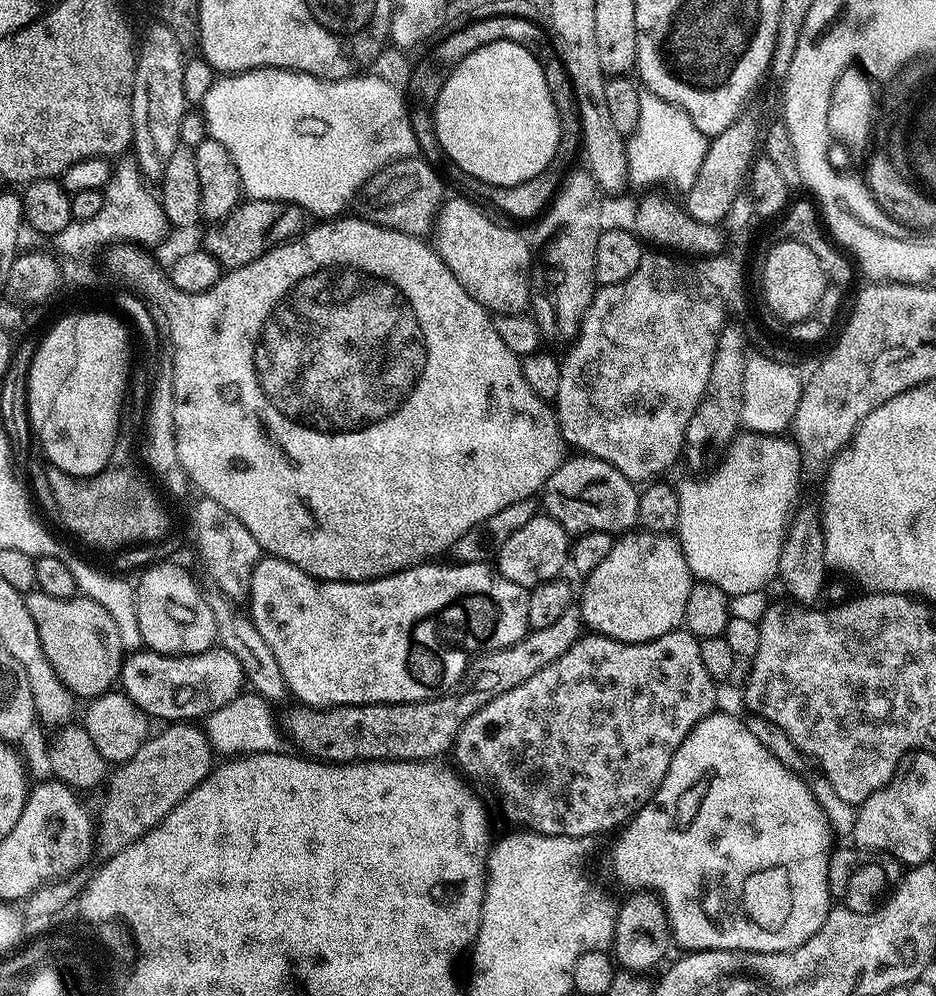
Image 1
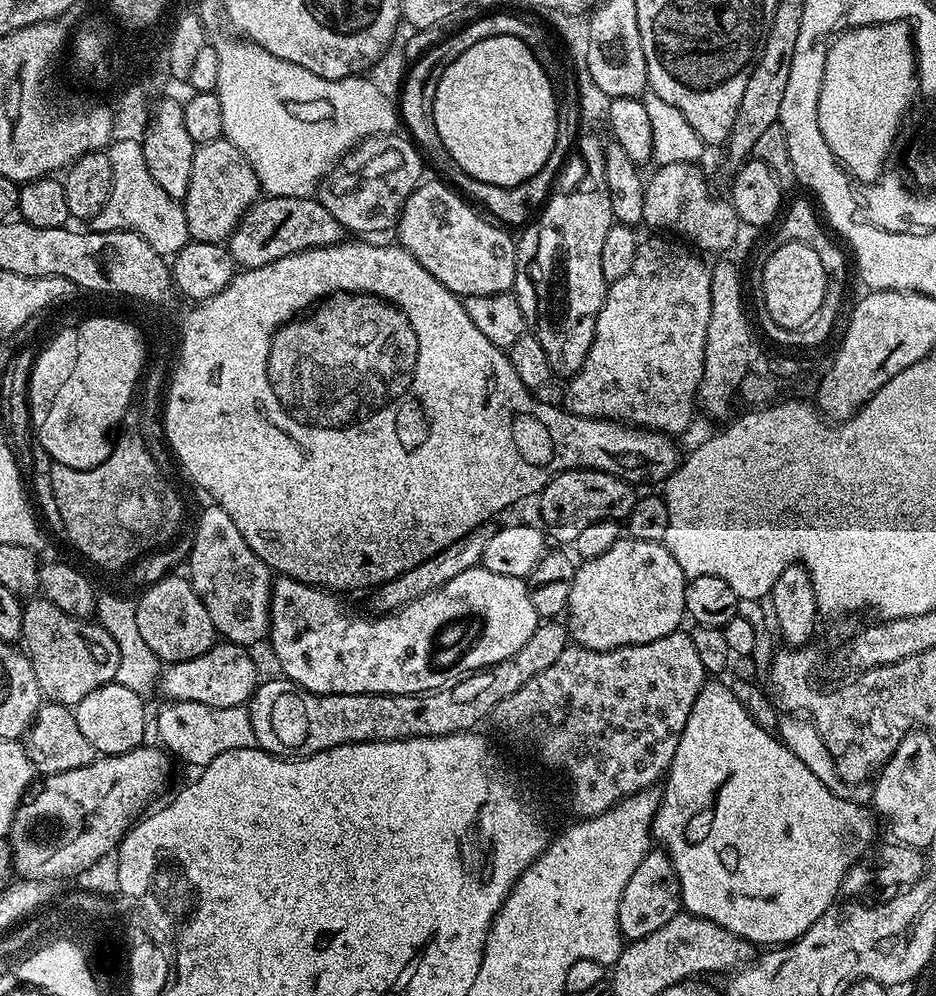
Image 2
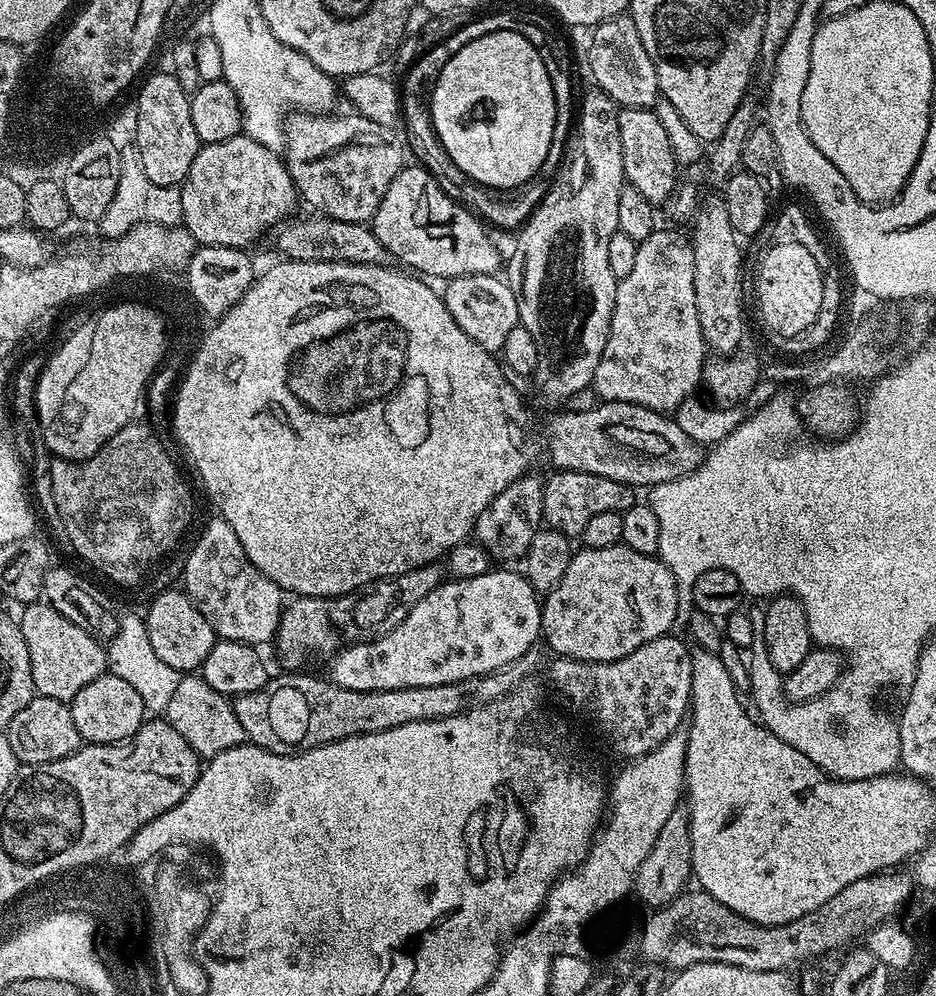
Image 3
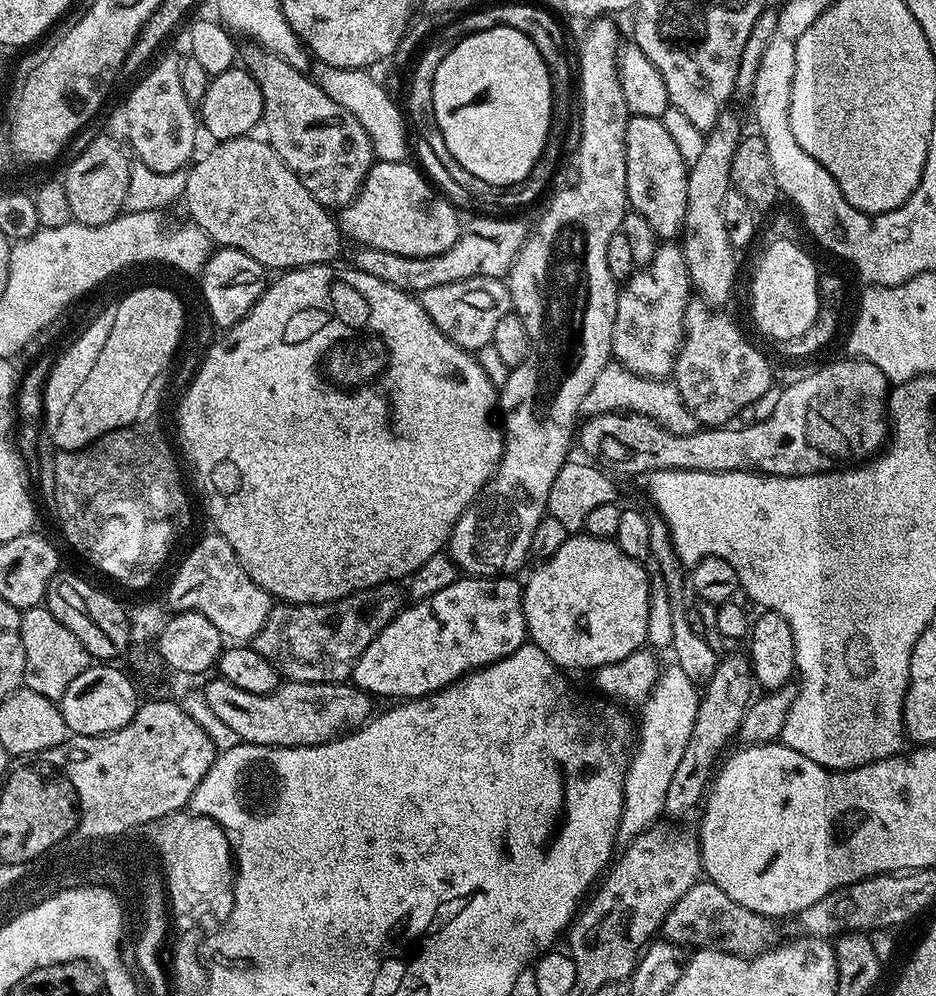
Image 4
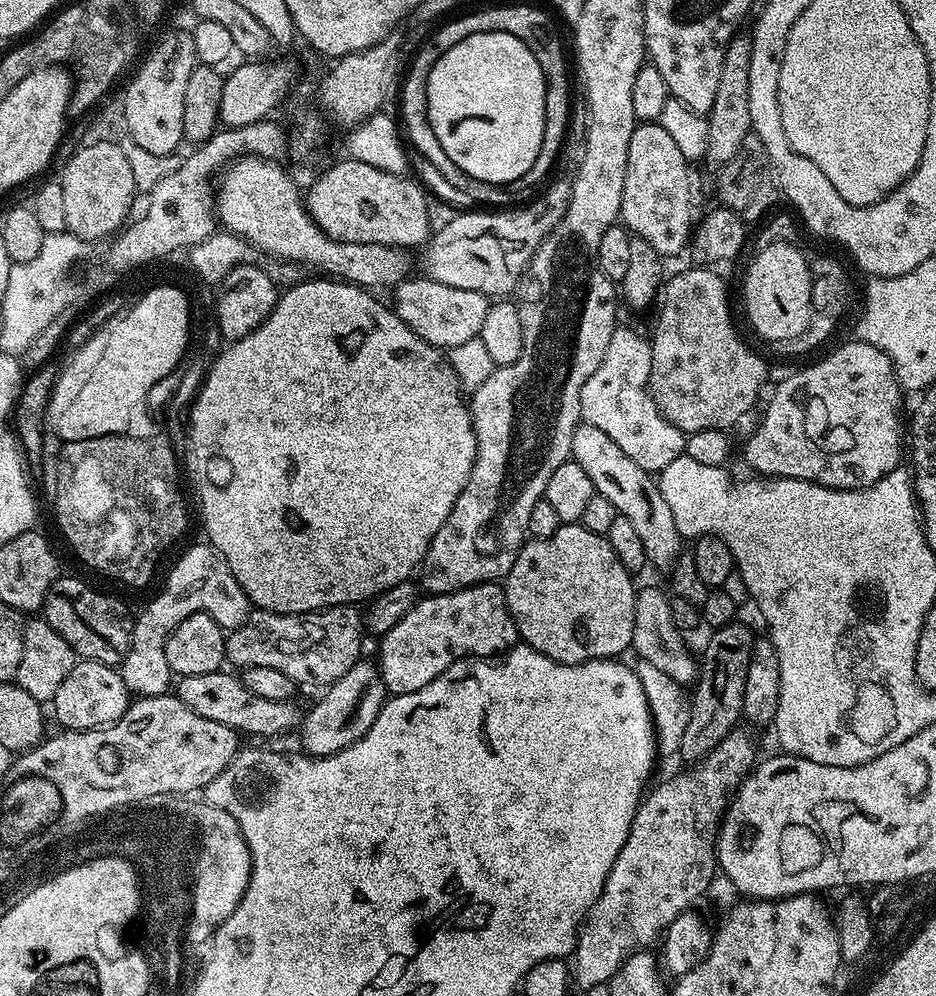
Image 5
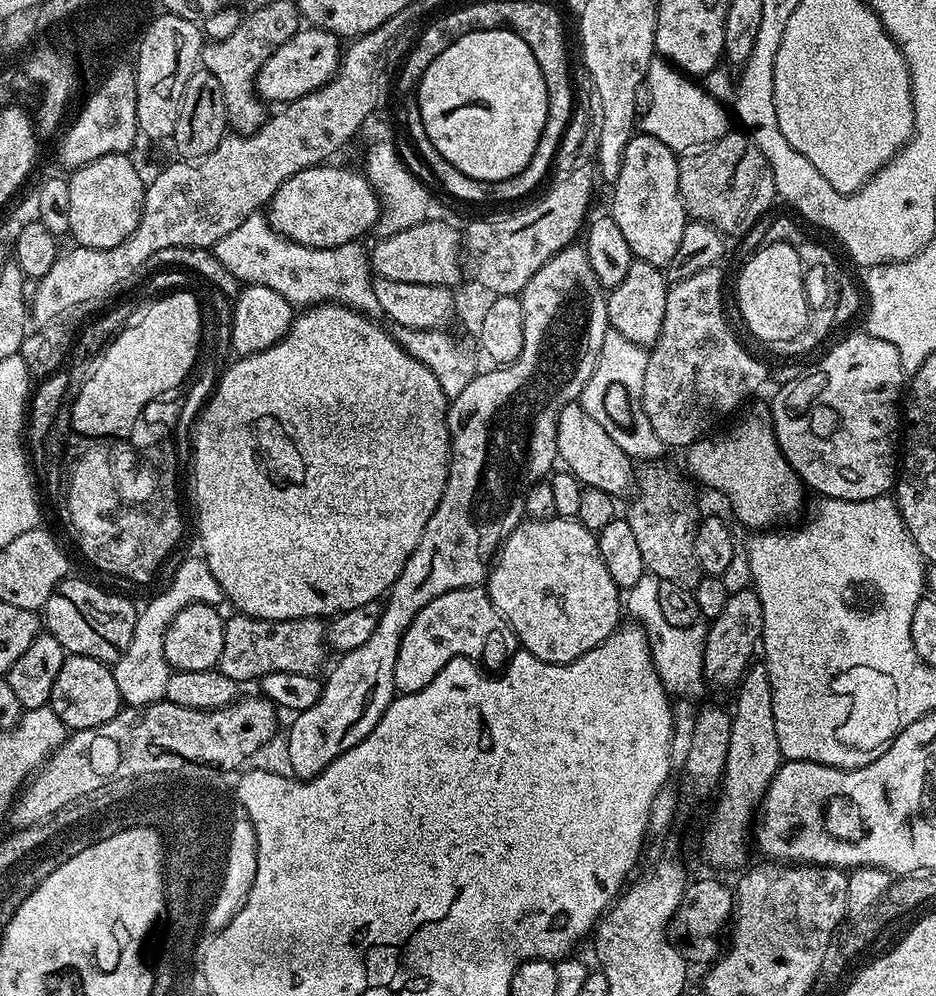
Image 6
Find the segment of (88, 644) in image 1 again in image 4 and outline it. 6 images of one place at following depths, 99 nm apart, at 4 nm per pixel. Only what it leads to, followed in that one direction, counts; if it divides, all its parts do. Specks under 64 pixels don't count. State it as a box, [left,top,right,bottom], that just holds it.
[20,606,90,701]

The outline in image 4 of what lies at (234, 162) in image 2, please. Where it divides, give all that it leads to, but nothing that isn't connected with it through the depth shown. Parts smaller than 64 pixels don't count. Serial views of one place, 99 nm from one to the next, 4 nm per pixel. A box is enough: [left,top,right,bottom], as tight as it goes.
[182,135,342,270]

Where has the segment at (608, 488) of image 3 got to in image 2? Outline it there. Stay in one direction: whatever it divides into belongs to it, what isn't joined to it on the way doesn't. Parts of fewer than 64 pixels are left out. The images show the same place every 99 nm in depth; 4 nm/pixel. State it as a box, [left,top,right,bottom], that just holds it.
[539,468,638,545]

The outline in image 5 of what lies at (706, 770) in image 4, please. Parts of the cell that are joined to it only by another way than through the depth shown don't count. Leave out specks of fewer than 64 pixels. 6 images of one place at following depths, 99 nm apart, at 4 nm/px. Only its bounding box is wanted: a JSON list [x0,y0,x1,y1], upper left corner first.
[678,622,754,766]

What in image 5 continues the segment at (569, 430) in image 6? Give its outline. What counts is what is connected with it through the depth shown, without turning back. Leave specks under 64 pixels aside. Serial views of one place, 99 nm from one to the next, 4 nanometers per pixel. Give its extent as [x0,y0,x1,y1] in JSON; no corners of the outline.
[571,422,684,572]

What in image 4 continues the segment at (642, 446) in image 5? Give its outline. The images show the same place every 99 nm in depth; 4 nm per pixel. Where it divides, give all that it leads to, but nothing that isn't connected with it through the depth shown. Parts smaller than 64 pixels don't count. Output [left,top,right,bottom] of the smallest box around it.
[583,362,698,436]

